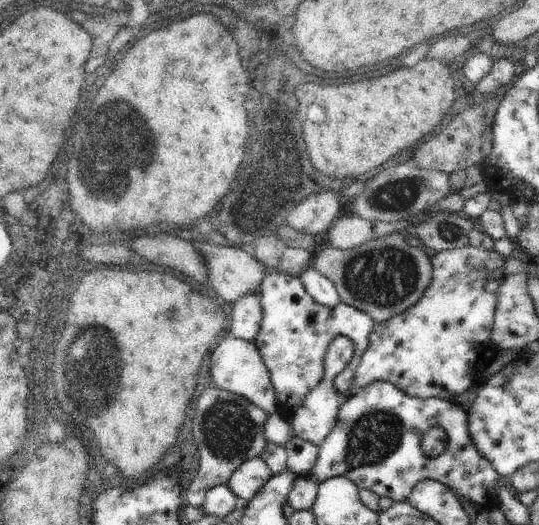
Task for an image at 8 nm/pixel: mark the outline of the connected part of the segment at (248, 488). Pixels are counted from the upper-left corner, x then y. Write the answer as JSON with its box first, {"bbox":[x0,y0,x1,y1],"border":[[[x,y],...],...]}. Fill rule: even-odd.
{"bbox":[226,456,274,504],"border":[[[258,456],[258,458],[252,458],[252,460],[240,464],[228,478],[226,486],[238,498],[240,504],[248,504],[272,476],[274,474],[266,466],[266,462],[260,460],[260,456]]]}

